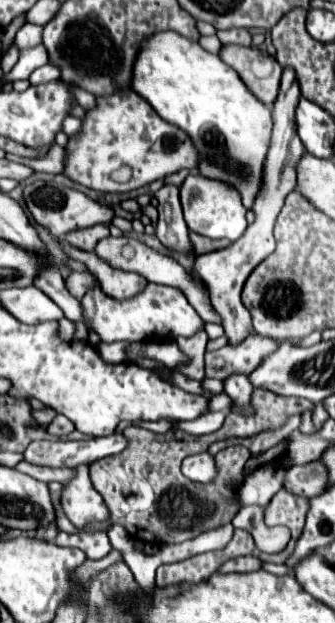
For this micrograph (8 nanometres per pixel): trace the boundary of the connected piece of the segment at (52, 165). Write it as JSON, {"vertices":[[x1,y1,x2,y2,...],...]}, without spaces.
{"vertices":[[59,144,51,146,49,154,45,158,37,158,37,160,29,160,29,158,21,158,19,162,25,162,27,166,31,166,35,172,47,172,47,174,59,174,63,170,63,160,65,160,65,152]]}

